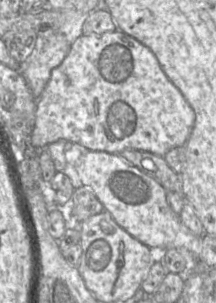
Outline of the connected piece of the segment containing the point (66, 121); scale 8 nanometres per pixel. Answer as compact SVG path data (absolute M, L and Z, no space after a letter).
M115 30L101 35L81 35L70 46L69 52L62 63L51 72L50 79L36 103L36 119L31 134L31 144L36 149L45 149L50 143L64 139L77 143L92 151L106 151L119 154L124 150L148 151L164 156L175 147L184 146L187 142L195 122L195 112L181 91L171 82L163 71L155 54L135 38Z

